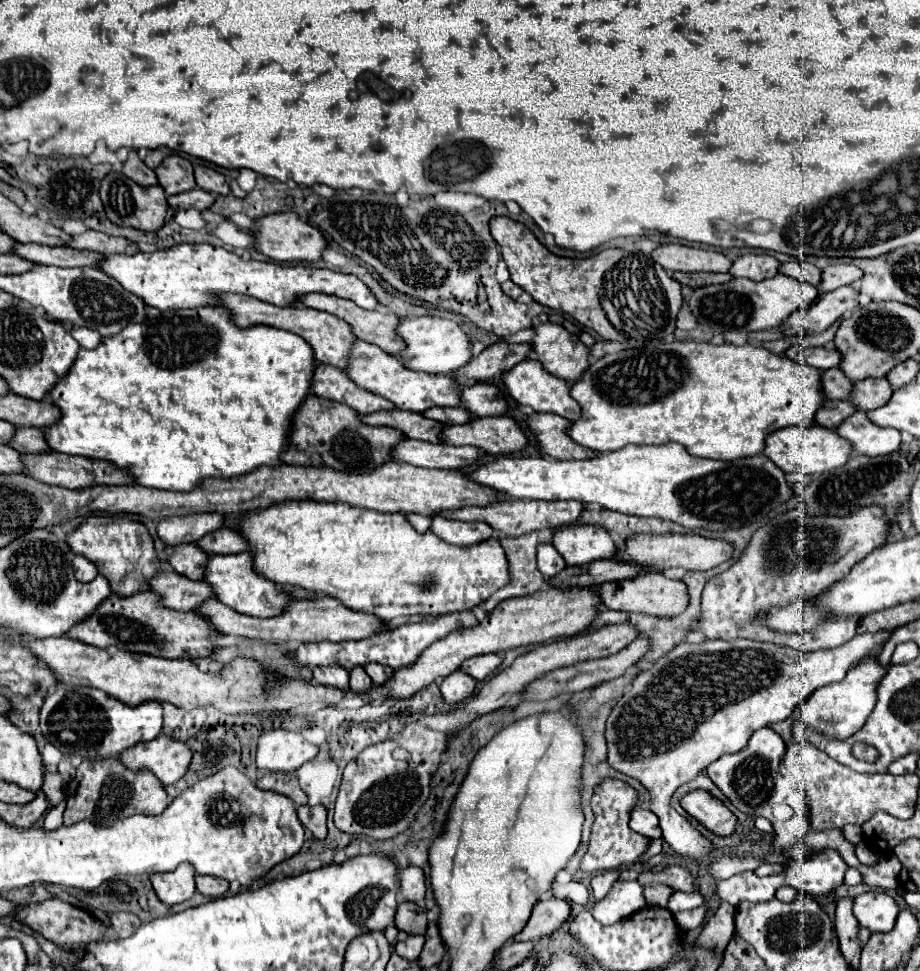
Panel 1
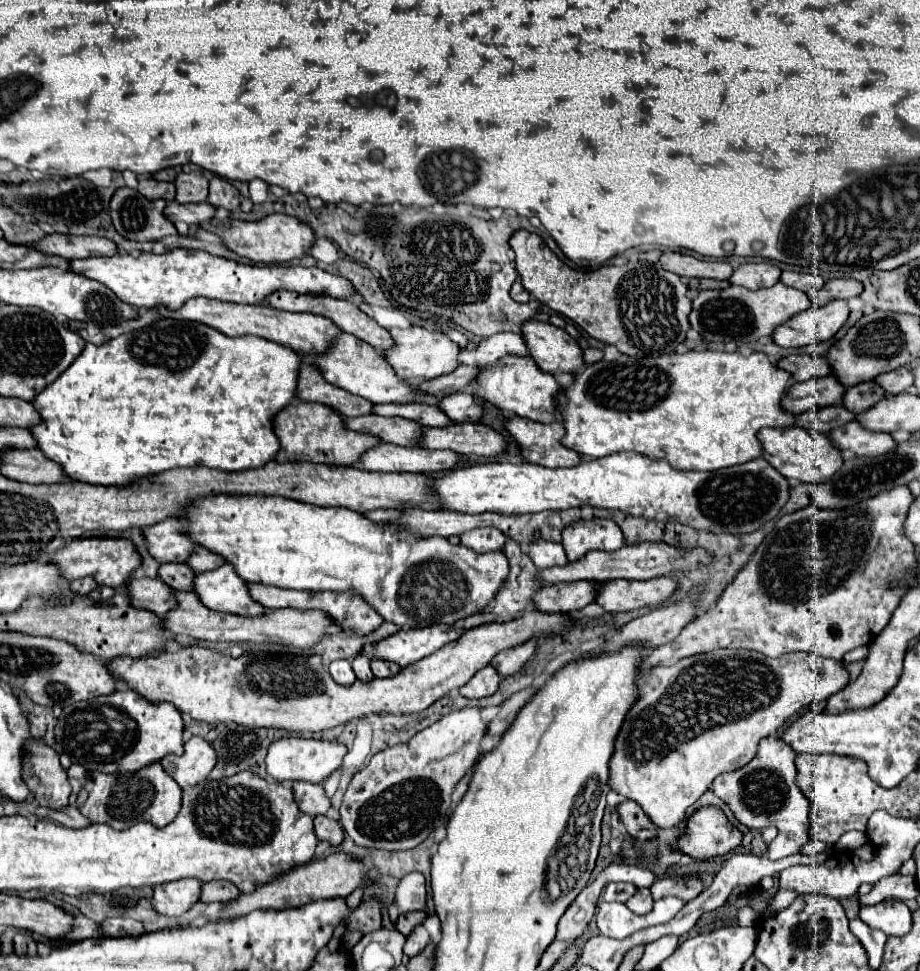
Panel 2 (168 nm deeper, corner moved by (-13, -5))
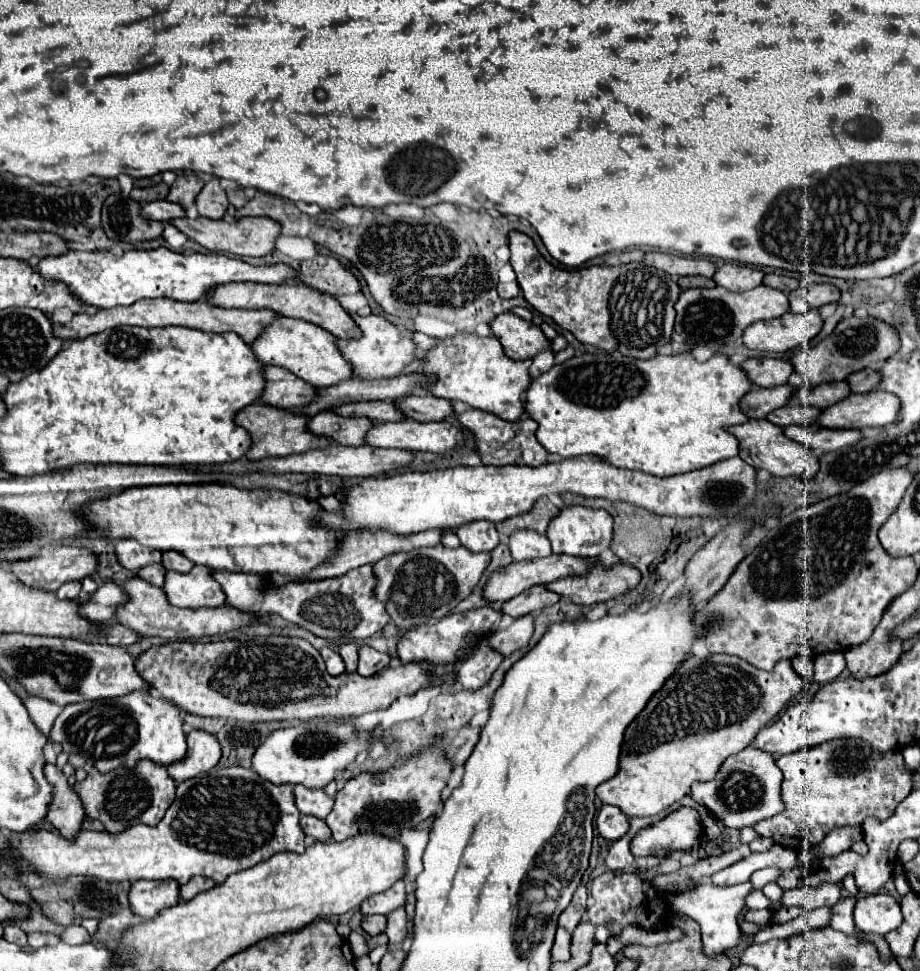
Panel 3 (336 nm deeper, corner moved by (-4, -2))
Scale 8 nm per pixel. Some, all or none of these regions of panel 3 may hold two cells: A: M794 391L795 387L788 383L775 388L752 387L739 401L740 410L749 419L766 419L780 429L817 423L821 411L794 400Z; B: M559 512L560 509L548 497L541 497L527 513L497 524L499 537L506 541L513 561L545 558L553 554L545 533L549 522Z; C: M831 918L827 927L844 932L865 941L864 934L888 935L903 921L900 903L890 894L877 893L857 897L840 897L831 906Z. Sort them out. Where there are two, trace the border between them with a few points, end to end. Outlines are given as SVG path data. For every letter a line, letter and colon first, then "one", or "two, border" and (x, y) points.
A: two, border (793, 400), (772, 410), (766, 418)
B: two, border (544, 535), (533, 529), (517, 529), (505, 540)
C: two, border (857, 897), (852, 911), (852, 918), (856, 929), (863, 934)

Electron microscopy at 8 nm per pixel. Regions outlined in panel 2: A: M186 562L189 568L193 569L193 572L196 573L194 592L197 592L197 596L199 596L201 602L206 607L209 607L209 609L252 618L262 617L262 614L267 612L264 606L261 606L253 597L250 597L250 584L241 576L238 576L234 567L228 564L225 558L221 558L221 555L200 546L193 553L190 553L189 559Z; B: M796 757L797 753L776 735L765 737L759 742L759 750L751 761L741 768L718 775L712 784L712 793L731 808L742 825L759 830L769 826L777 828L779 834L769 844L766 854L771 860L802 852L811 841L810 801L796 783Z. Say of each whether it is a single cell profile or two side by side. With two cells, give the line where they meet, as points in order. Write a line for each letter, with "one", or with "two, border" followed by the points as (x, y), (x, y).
A: two, border (226, 563), (217, 568), (196, 574)
B: one

